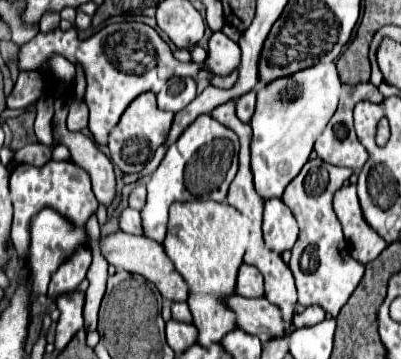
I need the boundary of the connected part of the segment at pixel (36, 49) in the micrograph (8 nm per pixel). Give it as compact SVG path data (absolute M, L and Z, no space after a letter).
M112 23L94 33L90 39L80 41L76 37L76 29L60 31L56 29L50 37L38 33L32 41L20 47L20 69L34 71L40 65L48 69L46 61L52 53L64 55L72 63L82 63L86 71L86 95L84 101L90 109L90 131L98 145L106 145L106 137L110 129L118 123L120 115L128 107L128 103L144 91L158 93L160 87L172 77L194 75L200 69L207 69L214 75L226 75L240 65L240 47L232 43L222 31L214 32L208 41L207 58L200 63L180 63L174 59L170 45L148 25L144 23Z

